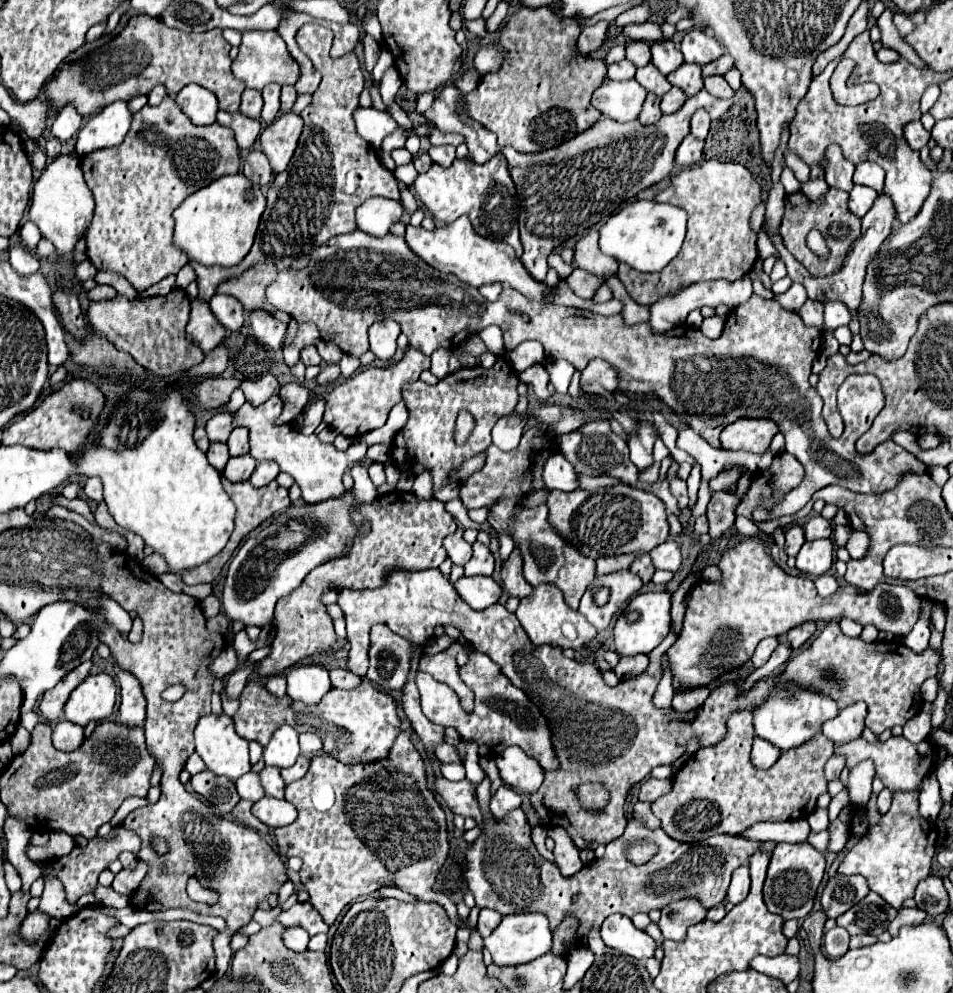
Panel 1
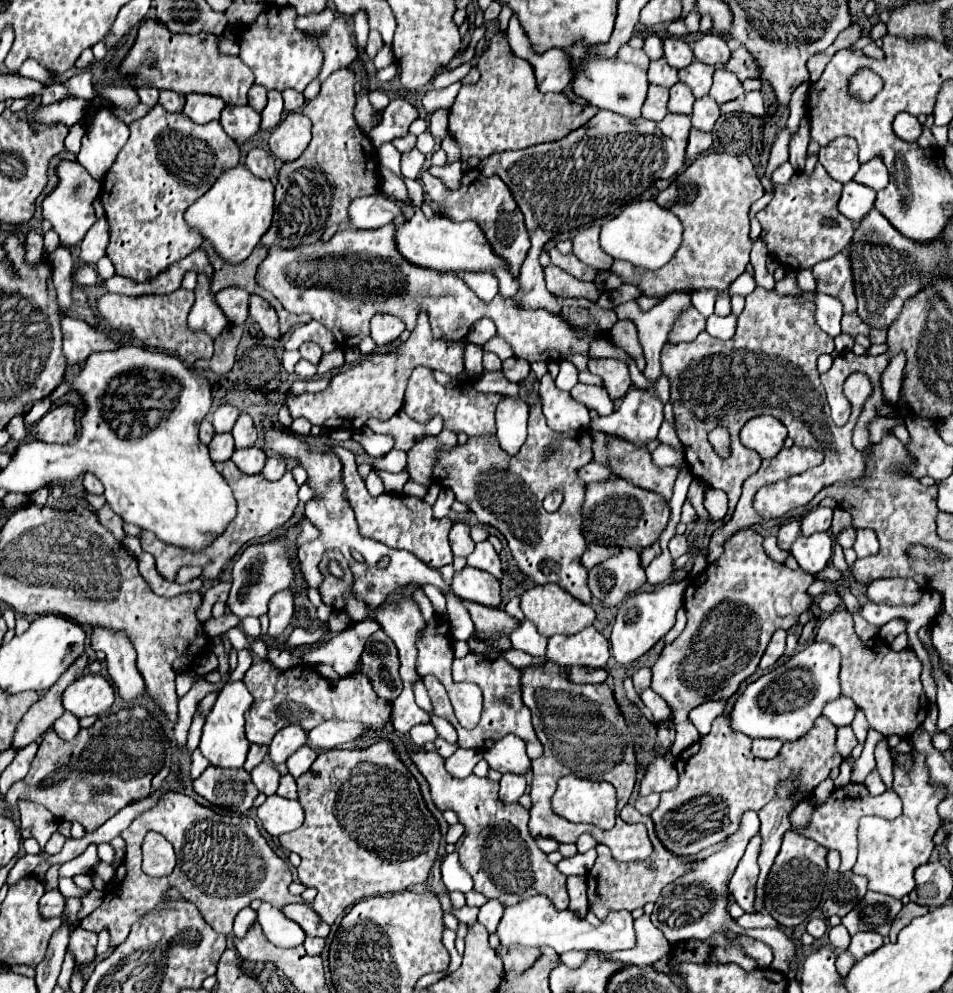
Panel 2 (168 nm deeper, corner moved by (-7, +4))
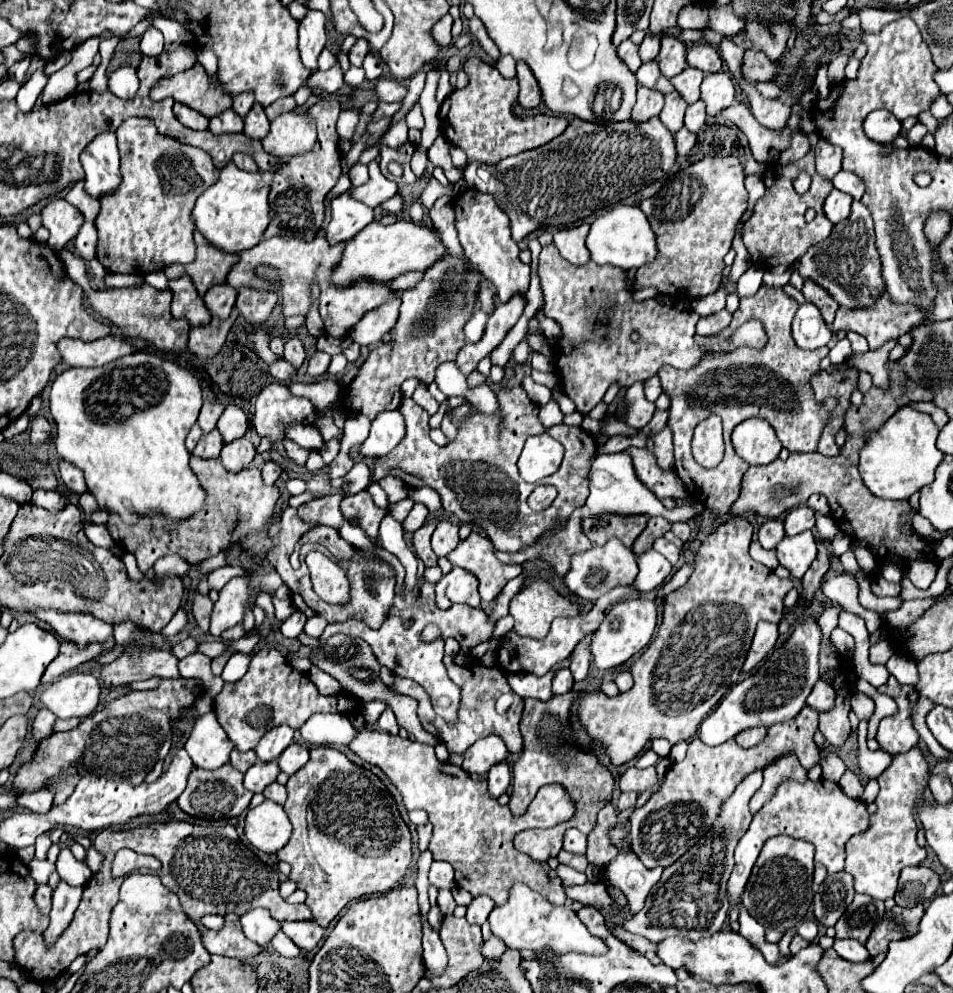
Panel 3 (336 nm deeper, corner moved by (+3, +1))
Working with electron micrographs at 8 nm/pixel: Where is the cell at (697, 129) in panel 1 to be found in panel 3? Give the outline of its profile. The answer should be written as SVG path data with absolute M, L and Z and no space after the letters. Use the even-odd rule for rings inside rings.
M697 101L693 105L687 107L687 113L685 113L685 127L693 133L697 133L703 125L705 125L705 103L703 101Z

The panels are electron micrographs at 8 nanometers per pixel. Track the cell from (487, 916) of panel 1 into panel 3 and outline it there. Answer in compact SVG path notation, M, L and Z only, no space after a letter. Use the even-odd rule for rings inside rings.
M485 895L483 897L475 897L469 903L469 907L467 907L467 921L469 923L477 923L477 925L483 925L487 921L487 917L489 917L489 913L491 913L493 907L495 907L493 899L489 899Z

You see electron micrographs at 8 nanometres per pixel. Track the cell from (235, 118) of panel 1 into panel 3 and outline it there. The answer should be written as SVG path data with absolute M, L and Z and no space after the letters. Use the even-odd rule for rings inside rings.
M233 109L223 111L209 123L209 131L213 135L223 135L223 133L241 133L243 131L243 117L239 117Z

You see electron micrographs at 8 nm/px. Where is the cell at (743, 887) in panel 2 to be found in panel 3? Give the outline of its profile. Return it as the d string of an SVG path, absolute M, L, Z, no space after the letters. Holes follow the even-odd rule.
M787 779L777 787L775 795L753 815L753 821L751 821L747 833L741 837L741 841L735 849L735 869L729 877L727 891L729 891L731 899L735 901L735 905L741 911L741 917L739 917L741 929L739 929L739 933L747 941L751 941L753 947L757 947L763 953L767 963L771 963L771 965L785 963L787 957L779 955L777 945L765 943L765 927L757 925L757 921L749 913L745 913L745 909L741 905L741 893L745 889L745 883L747 883L749 873L751 873L757 857L759 857L759 851L761 851L763 843L769 837L783 835L783 833L789 835L789 837L805 839L805 841L815 845L815 863L825 865L825 869L829 873L839 873L843 869L843 861L845 861L845 843L847 843L847 839L861 833L861 831L867 831L867 829L869 829L869 813L867 813L865 803L859 801L859 799L849 799L837 783L827 781L827 779L819 779L817 783L813 783L811 779L807 779L805 783L799 783L795 779Z

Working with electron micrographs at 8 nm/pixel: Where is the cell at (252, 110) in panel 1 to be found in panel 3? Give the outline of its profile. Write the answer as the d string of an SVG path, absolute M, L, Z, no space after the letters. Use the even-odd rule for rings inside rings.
M239 93L239 95L233 97L233 107L231 107L231 109L233 109L237 115L245 117L245 115L249 113L249 109L253 107L253 103L255 103L255 97L253 97L251 93Z

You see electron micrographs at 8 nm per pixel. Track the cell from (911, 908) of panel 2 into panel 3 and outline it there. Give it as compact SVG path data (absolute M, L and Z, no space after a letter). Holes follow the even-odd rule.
M895 905L893 909L885 911L881 923L871 931L871 935L865 943L869 955L875 957L879 953L887 953L887 947L891 941L907 939L909 935L917 933L923 913L925 913L923 905L917 905L911 909Z

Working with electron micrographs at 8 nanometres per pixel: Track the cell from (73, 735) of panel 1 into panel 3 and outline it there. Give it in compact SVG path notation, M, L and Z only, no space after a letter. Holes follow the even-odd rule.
M39 707L39 711L35 713L35 717L33 717L33 721L31 721L31 735L33 735L37 741L49 737L49 735L53 733L53 723L55 723L55 719L57 719L57 717L55 717L49 709Z

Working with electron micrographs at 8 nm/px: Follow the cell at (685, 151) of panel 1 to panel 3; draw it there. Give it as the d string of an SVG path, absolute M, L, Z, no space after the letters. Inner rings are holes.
M685 127L679 129L673 137L675 137L677 155L687 155L687 153L693 149L693 145L695 145L695 135L693 135L691 131L687 131Z

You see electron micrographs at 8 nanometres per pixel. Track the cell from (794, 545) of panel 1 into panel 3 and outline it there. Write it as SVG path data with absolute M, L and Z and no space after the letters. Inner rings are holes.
M769 519L761 525L759 529L759 543L763 549L773 549L781 539L785 537L785 531L783 531L783 521L781 519Z

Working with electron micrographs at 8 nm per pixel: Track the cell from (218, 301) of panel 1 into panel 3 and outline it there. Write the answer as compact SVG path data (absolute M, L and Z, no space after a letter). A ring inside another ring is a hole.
M225 283L221 285L213 285L207 293L205 293L205 305L207 309L217 315L219 319L227 319L233 305L235 305L235 299L237 299L237 291Z

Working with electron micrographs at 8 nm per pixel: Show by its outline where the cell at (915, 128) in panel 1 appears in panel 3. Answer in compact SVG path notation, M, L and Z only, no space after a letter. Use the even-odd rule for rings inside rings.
M877 109L869 113L869 117L863 123L863 129L869 139L875 139L877 143L889 143L901 133L901 123L895 119L893 113Z

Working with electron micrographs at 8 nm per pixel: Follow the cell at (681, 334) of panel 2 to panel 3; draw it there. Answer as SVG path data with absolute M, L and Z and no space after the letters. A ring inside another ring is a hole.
M553 243L545 245L541 251L537 275L543 291L543 305L539 309L561 327L561 339L557 341L559 349L553 359L561 377L561 389L581 415L587 415L613 383L629 387L637 381L651 379L663 365L689 369L707 353L729 353L737 347L761 349L767 343L763 323L751 319L725 343L697 345L693 335L699 315L693 309L679 311L677 307L663 305L655 299L649 299L649 303L633 301L633 287L627 289L627 273L623 269L609 265L601 267L593 261L579 267L571 265L559 255ZM633 331L639 335L637 341L631 339Z

